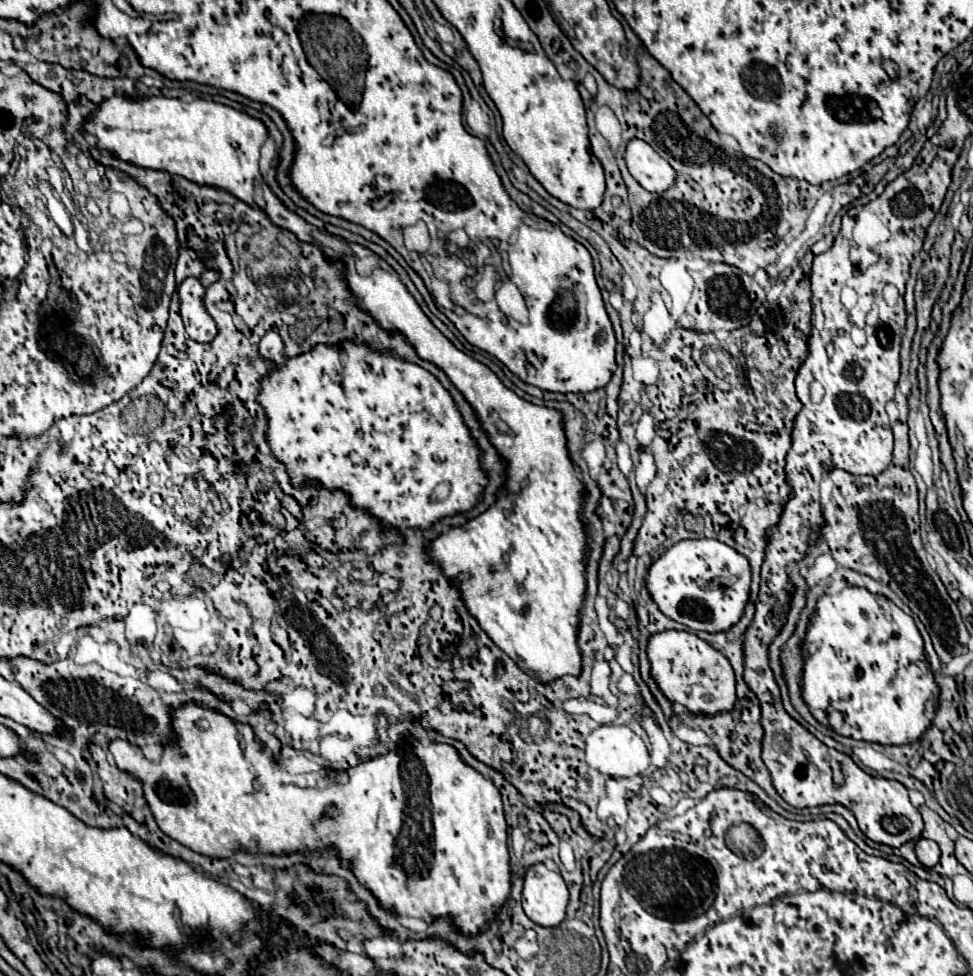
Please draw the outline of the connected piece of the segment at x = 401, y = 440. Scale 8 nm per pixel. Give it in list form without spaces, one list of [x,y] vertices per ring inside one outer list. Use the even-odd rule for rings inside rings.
[[[268,331],[259,343],[258,351],[263,359],[271,361],[273,363],[273,371],[267,373],[267,377],[263,377],[261,381],[261,387],[259,387],[259,393],[255,397],[255,401],[263,407],[265,415],[267,415],[267,433],[265,433],[265,439],[271,447],[271,453],[273,457],[285,465],[287,469],[287,475],[289,475],[289,483],[293,487],[305,487],[305,485],[315,485],[319,483],[323,489],[329,489],[329,491],[335,491],[335,489],[341,489],[353,507],[357,509],[365,509],[371,517],[375,517],[383,527],[387,529],[397,529],[397,533],[401,535],[401,529],[407,529],[407,527],[419,527],[423,531],[427,531],[433,523],[437,523],[441,517],[445,515],[457,515],[457,513],[467,513],[471,511],[483,497],[483,491],[487,487],[487,473],[483,471],[481,467],[481,449],[477,447],[475,439],[471,437],[471,431],[469,427],[465,425],[451,393],[439,383],[439,379],[435,375],[431,375],[429,371],[425,371],[423,367],[411,363],[411,361],[405,361],[389,351],[377,351],[373,349],[371,345],[367,343],[353,343],[353,341],[343,341],[341,345],[315,345],[311,347],[311,351],[307,353],[301,353],[297,357],[287,357],[285,355],[285,343],[283,339],[279,337],[279,334],[275,331]],[[441,481],[447,481],[451,485],[451,493],[447,499],[443,501],[431,501],[431,493],[433,489],[441,483]]]

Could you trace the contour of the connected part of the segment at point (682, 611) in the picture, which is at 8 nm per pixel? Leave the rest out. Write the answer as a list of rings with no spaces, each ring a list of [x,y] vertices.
[[[717,539],[679,541],[651,565],[647,589],[657,607],[677,623],[695,631],[721,633],[745,613],[751,593],[751,569],[741,553]]]

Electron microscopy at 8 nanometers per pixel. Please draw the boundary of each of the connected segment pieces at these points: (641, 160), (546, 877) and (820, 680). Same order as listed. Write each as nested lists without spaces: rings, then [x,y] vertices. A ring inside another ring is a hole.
[[[641,139],[629,141],[625,161],[635,181],[651,193],[663,193],[675,181],[675,169]]]
[[[543,863],[529,867],[523,885],[523,911],[541,927],[555,927],[563,921],[569,891],[559,873],[551,873]]]
[[[845,587],[833,597],[823,595],[811,617],[803,653],[803,699],[815,719],[827,727],[829,715],[837,711],[843,717],[843,725],[837,729],[839,735],[881,745],[909,745],[931,727],[939,707],[939,685],[929,669],[923,637],[913,617],[903,613],[887,597],[873,595],[861,587]]]

